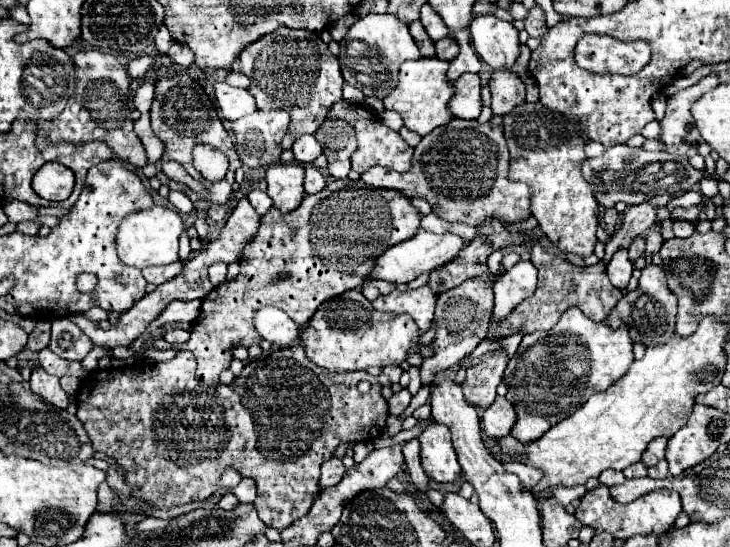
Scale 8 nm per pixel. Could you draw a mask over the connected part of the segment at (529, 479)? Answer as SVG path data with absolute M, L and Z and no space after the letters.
M502 462L504 464L504 470L506 472L512 472L516 474L520 480L522 480L522 488L524 490L532 490L544 476L544 472L540 472L538 468L532 468L528 464L522 464L522 462Z

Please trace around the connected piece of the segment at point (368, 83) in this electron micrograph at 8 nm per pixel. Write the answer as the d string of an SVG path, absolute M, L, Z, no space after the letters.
M366 14L350 26L348 34L340 40L340 66L348 84L360 88L366 96L384 98L396 86L398 68L404 60L420 58L420 50L408 32L408 26L396 14Z

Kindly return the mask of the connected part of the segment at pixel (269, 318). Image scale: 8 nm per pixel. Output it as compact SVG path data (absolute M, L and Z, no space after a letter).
M274 306L260 308L254 316L254 324L260 336L278 348L300 344L302 328L294 320L290 320L290 316L280 308Z

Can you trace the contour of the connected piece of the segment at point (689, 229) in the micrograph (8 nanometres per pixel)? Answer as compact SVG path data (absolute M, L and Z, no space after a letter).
M674 220L674 236L678 238L688 238L694 232L694 226L686 220Z

